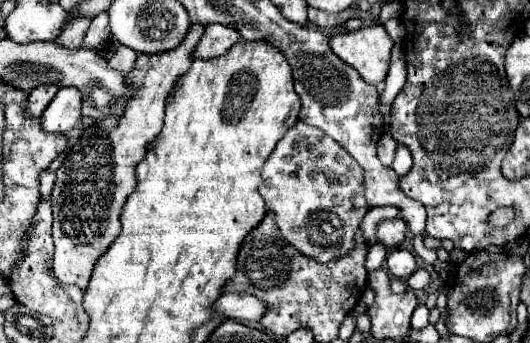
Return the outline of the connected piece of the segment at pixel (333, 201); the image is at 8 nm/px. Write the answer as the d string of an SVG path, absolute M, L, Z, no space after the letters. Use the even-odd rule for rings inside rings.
M297 121L263 165L259 193L277 215L283 237L303 255L327 263L353 249L353 235L367 213L361 165L329 135Z

